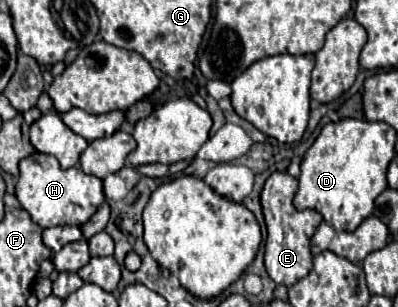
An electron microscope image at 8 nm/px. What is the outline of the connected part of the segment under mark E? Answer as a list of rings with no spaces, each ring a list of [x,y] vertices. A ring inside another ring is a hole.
[[[273,172],[261,192],[261,206],[267,226],[265,242],[265,268],[267,274],[283,286],[295,284],[299,278],[307,276],[311,270],[311,250],[309,242],[317,226],[323,222],[323,216],[317,210],[295,210],[291,200],[297,192],[297,180],[287,172]]]

